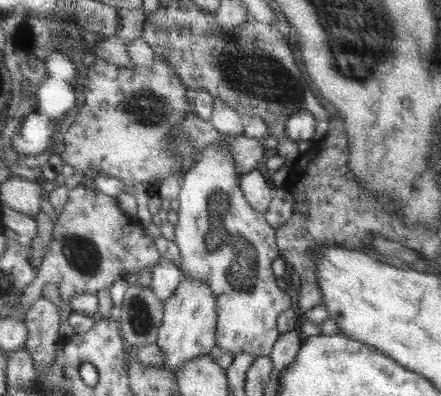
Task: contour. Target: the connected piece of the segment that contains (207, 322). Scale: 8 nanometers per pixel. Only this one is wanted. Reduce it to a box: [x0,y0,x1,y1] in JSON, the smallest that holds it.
[156,276,217,374]

